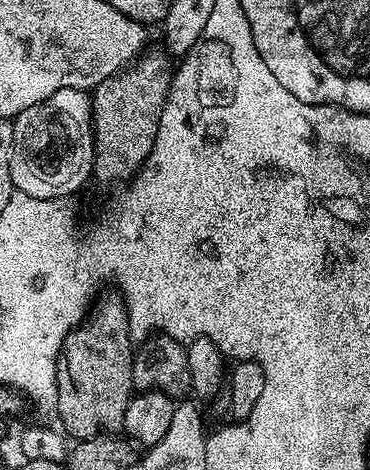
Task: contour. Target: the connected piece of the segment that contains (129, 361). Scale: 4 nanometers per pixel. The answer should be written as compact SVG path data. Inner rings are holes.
M112 294L105 300L102 298L85 322L80 323L65 338L61 355L57 358L56 418L61 419L60 426L70 436L73 434L77 441L94 439L100 435L116 436L125 426L127 405L135 394L135 340L129 334L129 314L125 300L120 294Z

